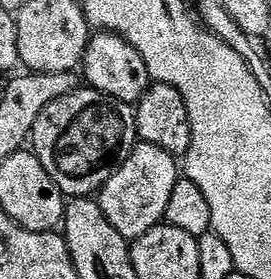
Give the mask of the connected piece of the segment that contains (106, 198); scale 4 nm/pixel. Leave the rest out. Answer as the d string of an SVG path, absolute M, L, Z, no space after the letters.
M138 141L135 149L127 156L127 160L107 180L107 184L99 191L99 201L107 220L111 220L111 225L115 227L115 232L122 234L127 240L136 240L151 228L162 225L167 204L171 201L171 192L175 189L179 177L179 162L174 155L163 152L163 148L155 148L155 144L147 144Z

